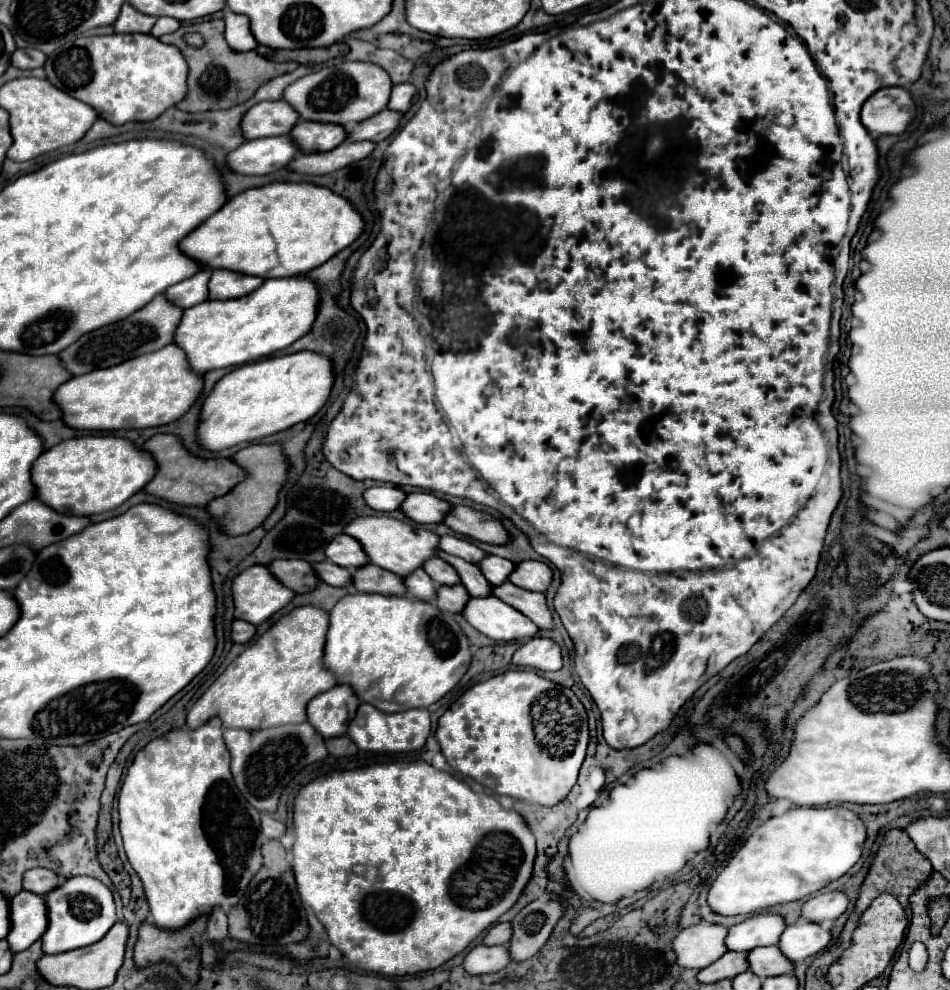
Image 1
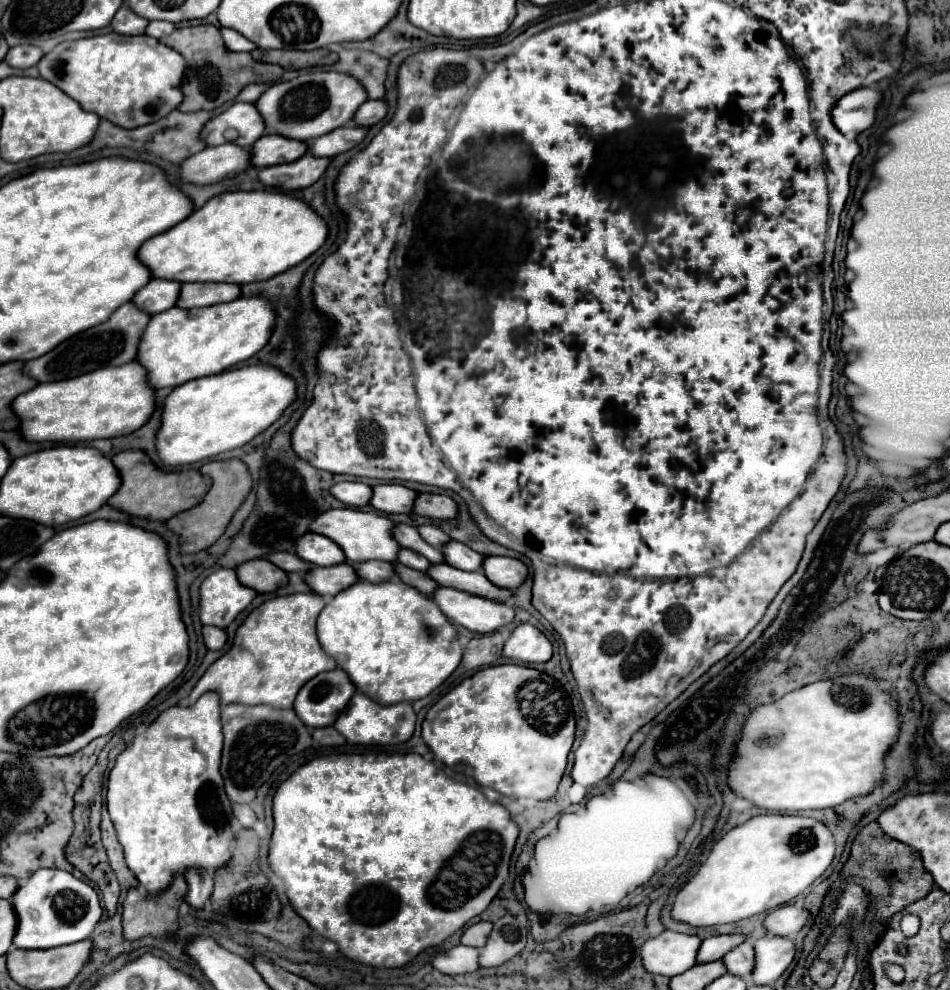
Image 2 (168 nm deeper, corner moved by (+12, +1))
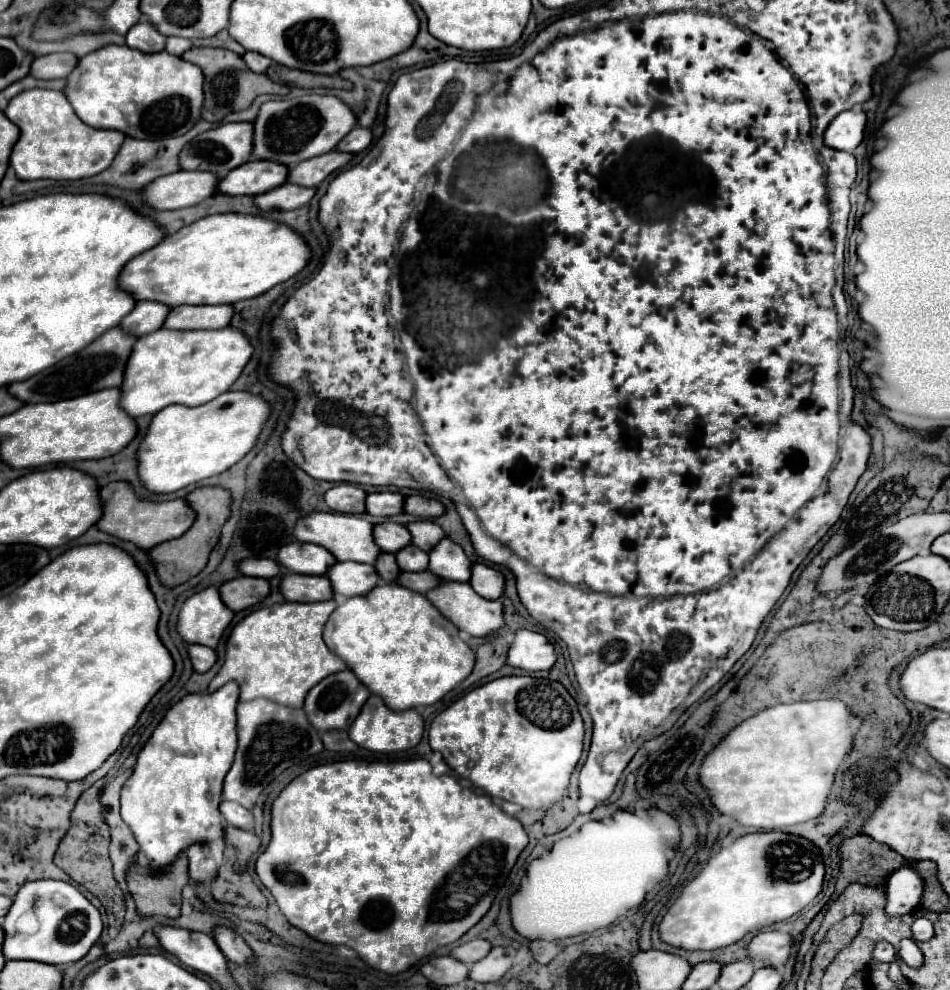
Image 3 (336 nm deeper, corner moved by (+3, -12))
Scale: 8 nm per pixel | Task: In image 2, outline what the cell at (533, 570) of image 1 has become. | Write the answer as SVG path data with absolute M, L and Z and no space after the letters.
M485 557L483 573L501 589L517 589L527 577L527 567L519 559L511 557Z

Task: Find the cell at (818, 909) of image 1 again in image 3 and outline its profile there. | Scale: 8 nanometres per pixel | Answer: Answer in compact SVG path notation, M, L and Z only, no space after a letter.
M768 930L754 936L754 940L748 944L750 960L762 960L768 966L784 966L790 958L794 946L794 938L788 932L780 930Z

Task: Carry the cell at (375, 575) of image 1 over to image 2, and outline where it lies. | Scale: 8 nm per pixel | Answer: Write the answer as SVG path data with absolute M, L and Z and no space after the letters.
M341 563L333 567L311 567L303 575L303 581L317 595L337 595L341 589L359 581L359 577L355 575L353 567L349 567L347 563Z

